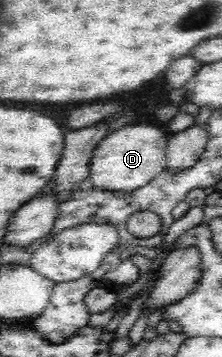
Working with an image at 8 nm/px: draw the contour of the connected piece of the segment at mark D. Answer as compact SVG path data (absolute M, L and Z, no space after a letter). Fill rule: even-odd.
M138 122L137 125L127 125L112 131L97 144L88 161L87 178L95 187L109 191L133 191L164 171L170 138L164 126Z

